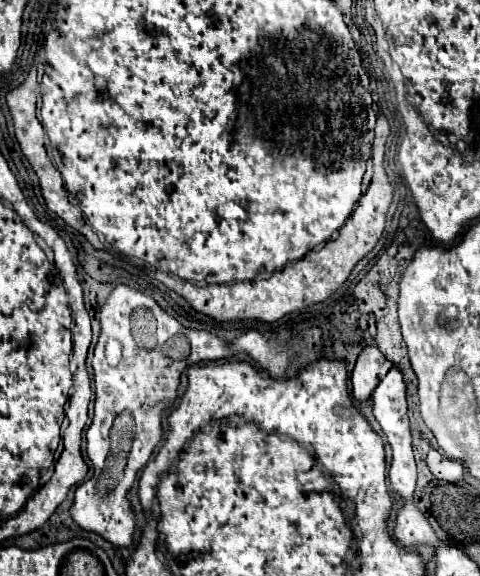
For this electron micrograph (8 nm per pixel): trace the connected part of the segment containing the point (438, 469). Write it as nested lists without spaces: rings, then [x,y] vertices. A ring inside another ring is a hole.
[[[430,448],[428,456],[426,456],[426,464],[428,464],[432,476],[438,478],[438,480],[444,480],[444,482],[458,482],[462,478],[462,472],[464,472],[464,468],[462,468],[460,462],[444,458],[434,448]]]

